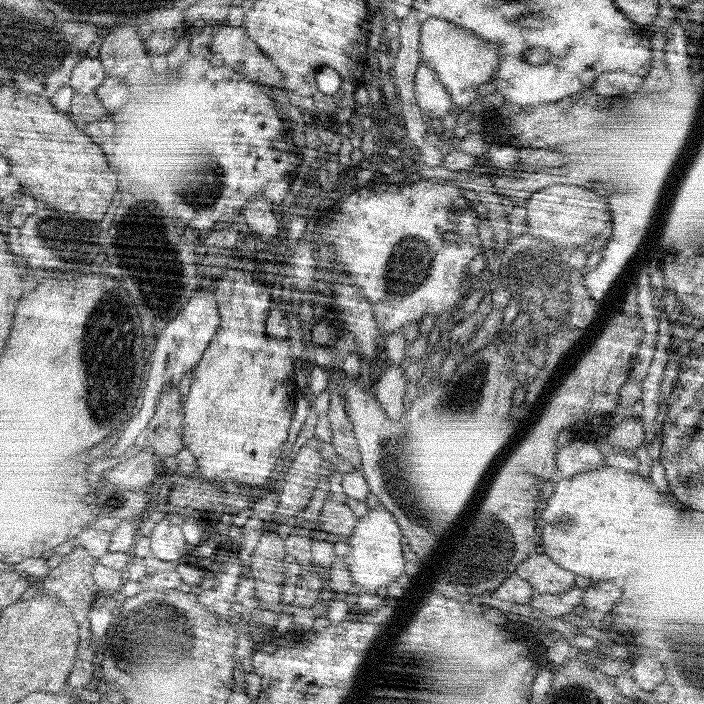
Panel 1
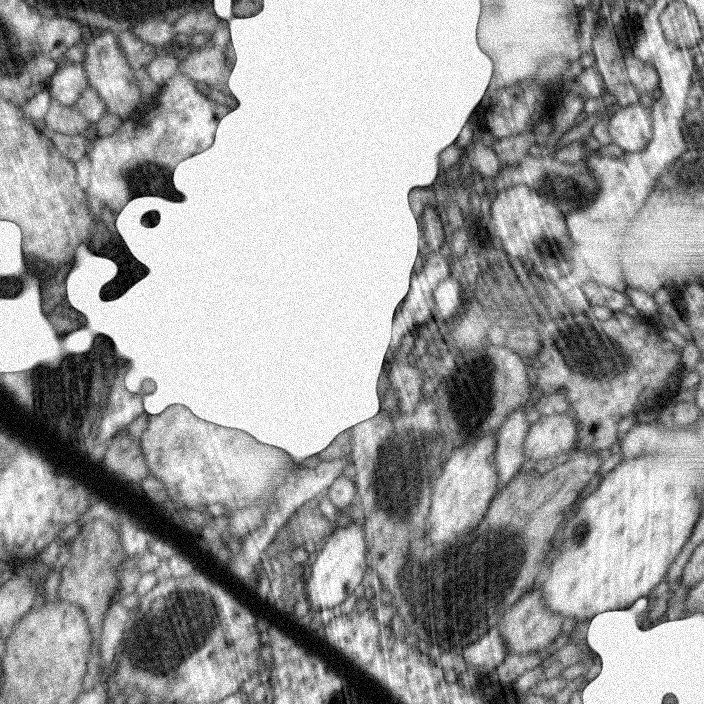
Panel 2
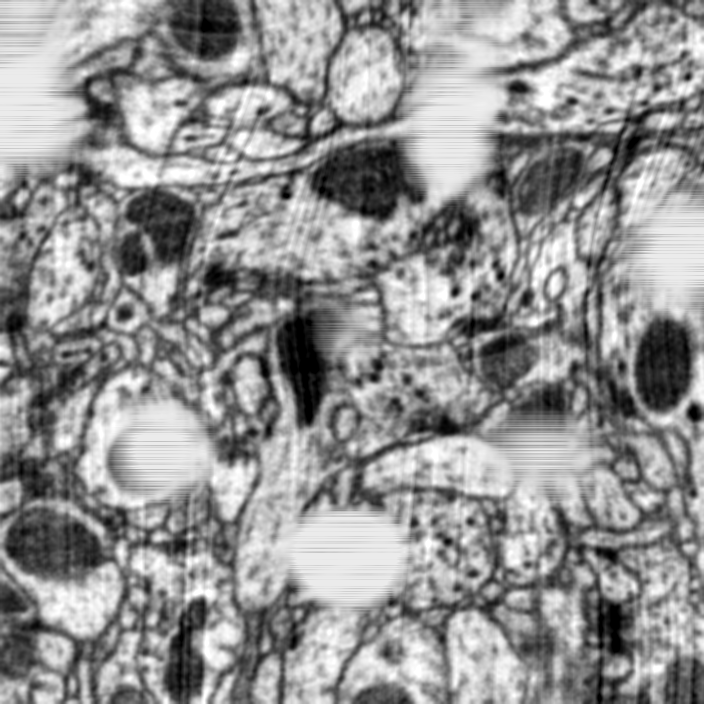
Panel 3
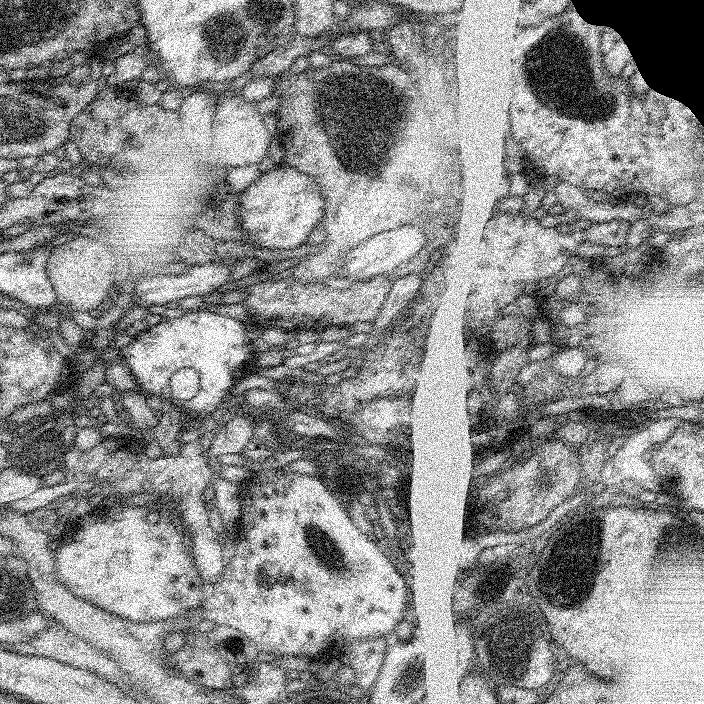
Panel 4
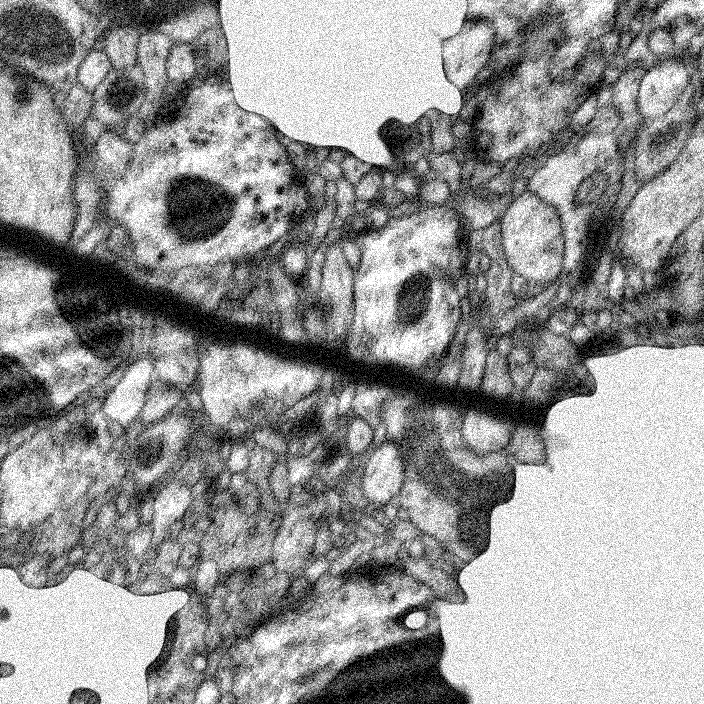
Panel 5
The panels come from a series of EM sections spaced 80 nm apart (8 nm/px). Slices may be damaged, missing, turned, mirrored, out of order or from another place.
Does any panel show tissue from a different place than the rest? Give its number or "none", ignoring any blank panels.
3

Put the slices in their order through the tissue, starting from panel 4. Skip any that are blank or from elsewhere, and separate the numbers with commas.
4, 5, 1, 2

